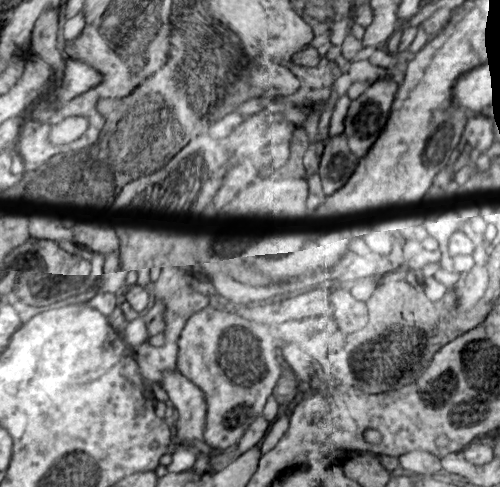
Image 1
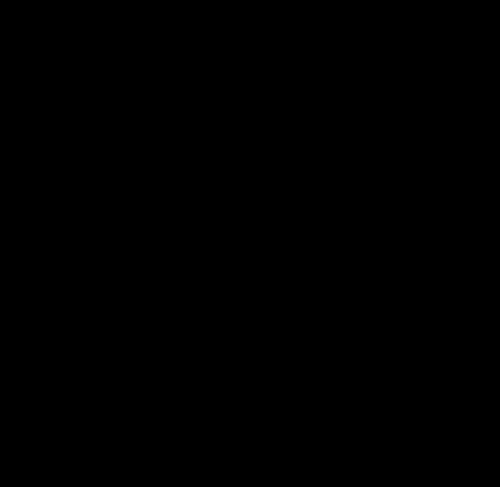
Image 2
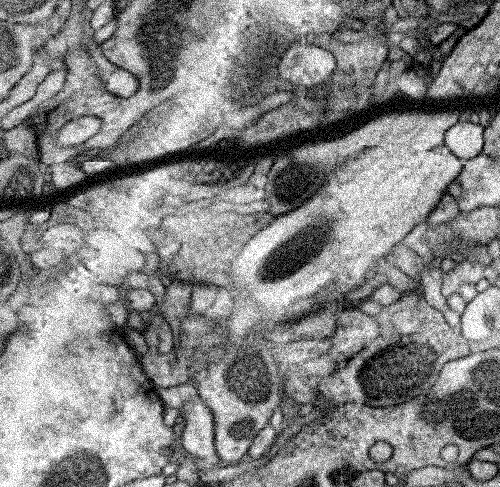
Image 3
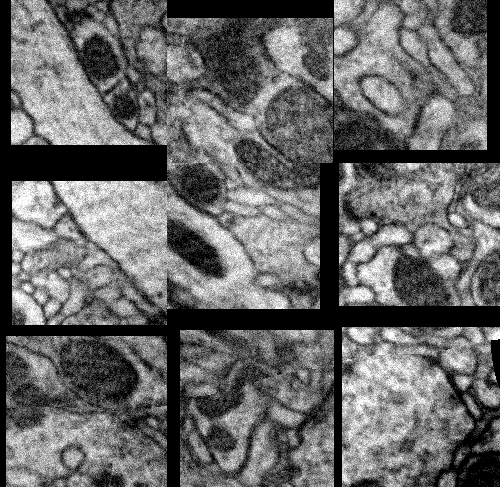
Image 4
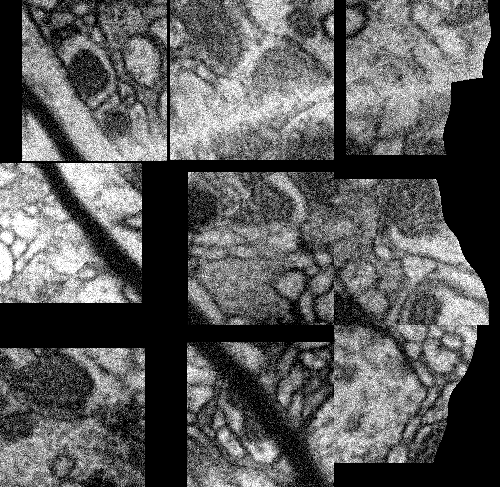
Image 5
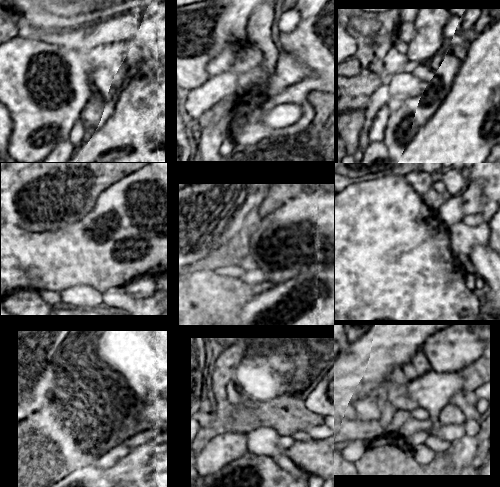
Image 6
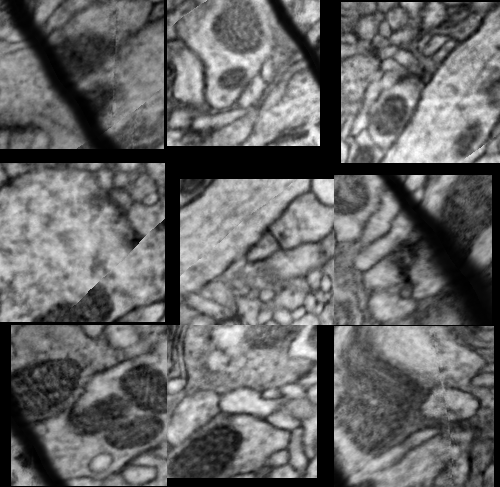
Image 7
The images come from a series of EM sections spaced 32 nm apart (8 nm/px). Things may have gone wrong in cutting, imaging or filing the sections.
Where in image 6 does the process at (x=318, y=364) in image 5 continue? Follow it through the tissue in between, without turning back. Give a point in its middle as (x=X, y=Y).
(x=455, y=182)

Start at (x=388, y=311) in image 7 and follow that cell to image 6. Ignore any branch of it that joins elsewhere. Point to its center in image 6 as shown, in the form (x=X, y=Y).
(x=212, y=138)

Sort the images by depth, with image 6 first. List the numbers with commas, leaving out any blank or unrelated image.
6, 1, 7, 3, 4, 5

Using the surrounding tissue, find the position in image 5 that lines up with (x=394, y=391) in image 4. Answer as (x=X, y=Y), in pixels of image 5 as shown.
(x=342, y=366)

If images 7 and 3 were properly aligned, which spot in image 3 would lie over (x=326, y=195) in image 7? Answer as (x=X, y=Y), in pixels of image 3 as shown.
(x=459, y=150)

